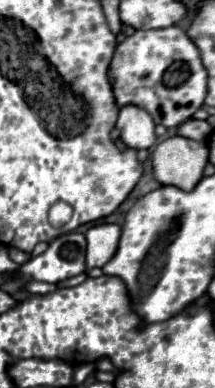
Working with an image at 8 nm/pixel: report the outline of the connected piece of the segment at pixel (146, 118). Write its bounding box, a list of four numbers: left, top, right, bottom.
[116,107,156,149]

